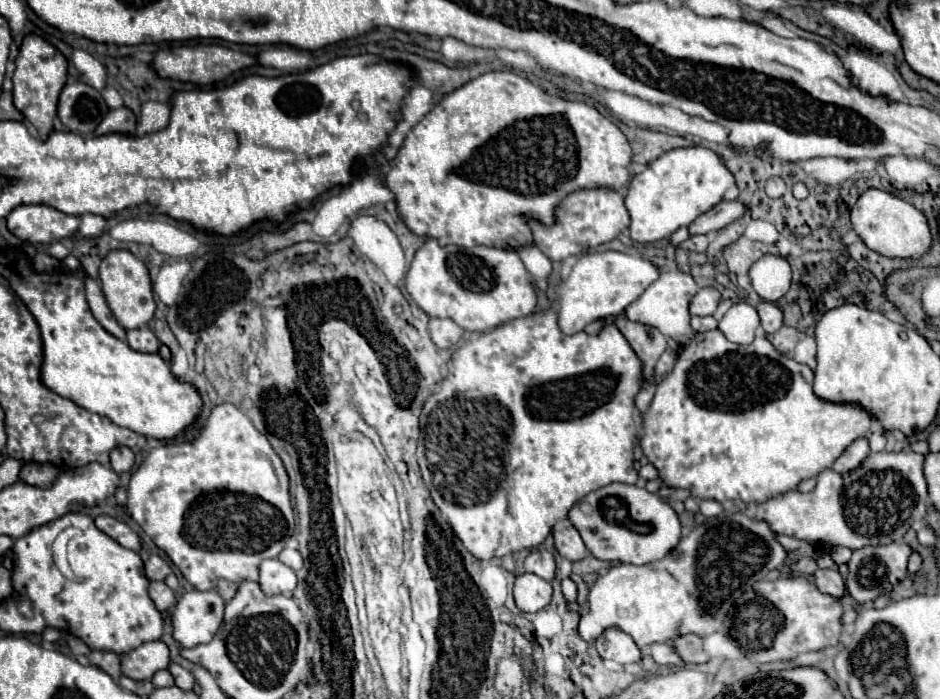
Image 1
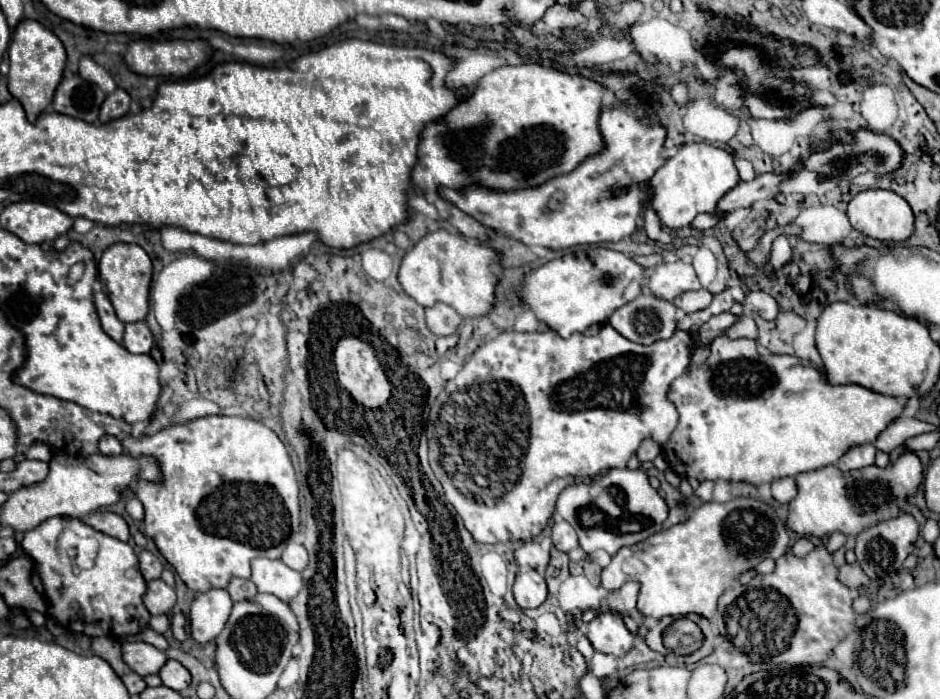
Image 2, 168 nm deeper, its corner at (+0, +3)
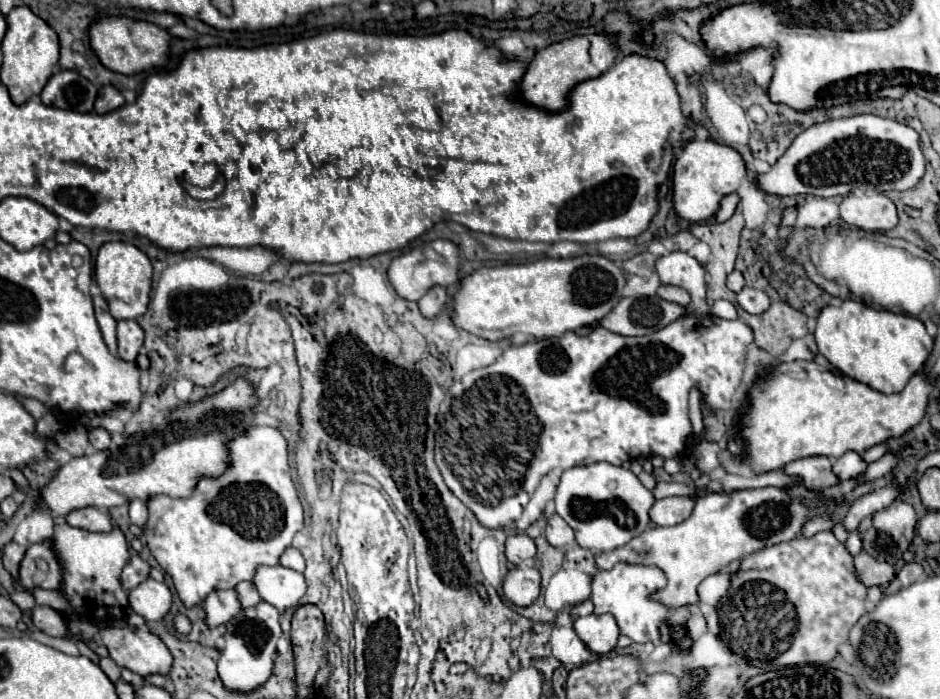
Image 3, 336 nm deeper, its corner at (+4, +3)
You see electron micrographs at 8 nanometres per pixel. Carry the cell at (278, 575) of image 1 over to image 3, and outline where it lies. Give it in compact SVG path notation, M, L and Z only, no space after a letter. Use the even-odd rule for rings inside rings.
M260 566L254 578L260 598L272 604L278 612L296 608L306 594L306 580L300 572L284 566Z

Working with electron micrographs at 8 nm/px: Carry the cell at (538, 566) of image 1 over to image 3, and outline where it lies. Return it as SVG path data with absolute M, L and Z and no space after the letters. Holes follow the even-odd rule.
M512 534L506 538L506 558L512 564L520 564L526 558L534 558L536 556L536 546L534 540L526 534Z

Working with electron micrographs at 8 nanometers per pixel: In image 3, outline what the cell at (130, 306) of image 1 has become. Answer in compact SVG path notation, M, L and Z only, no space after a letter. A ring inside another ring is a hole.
M126 242L102 244L96 256L94 274L96 274L96 284L100 286L100 292L108 302L110 314L116 320L138 318L148 310L150 290L152 290L152 264L148 256L140 252L134 244L126 244Z

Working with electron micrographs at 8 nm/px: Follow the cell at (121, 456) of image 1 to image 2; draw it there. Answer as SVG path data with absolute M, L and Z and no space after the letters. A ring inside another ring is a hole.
M102 436L102 440L100 440L100 452L106 454L106 456L118 456L118 454L124 452L124 448L122 448L122 442L118 438L114 438L114 436Z

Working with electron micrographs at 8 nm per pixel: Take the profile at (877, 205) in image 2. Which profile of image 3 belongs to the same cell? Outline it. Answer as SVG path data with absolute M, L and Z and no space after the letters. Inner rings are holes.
M848 194L840 202L840 218L848 226L862 228L866 232L886 232L898 224L896 206L884 194Z

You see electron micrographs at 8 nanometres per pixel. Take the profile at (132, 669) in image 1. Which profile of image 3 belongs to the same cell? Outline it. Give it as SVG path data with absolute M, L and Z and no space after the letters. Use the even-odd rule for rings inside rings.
M104 626L100 628L100 640L108 648L110 658L134 674L168 674L172 668L172 656L166 644L150 632L132 626Z

